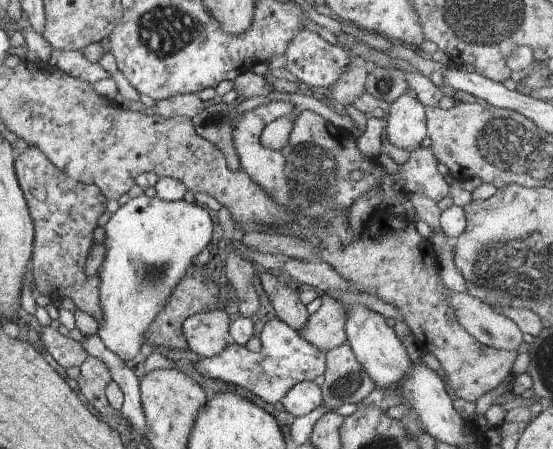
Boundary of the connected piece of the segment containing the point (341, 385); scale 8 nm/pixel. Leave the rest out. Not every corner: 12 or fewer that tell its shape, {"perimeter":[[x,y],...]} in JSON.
{"perimeter":[[347,342],[325,352],[326,414],[376,388]]}

